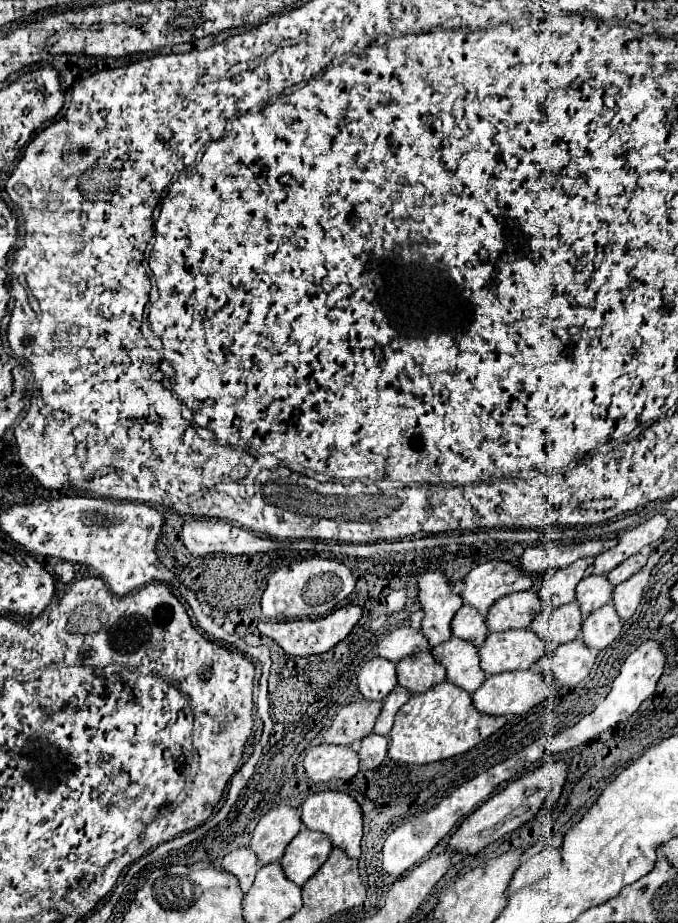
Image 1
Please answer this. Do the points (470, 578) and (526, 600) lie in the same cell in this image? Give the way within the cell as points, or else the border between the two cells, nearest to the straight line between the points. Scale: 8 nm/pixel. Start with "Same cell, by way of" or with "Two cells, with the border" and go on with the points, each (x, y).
Two cells, with the border (485, 616), (489, 612), (489, 609), (501, 597), (510, 595), (511, 593), (528, 591), (529, 589), (533, 588)

